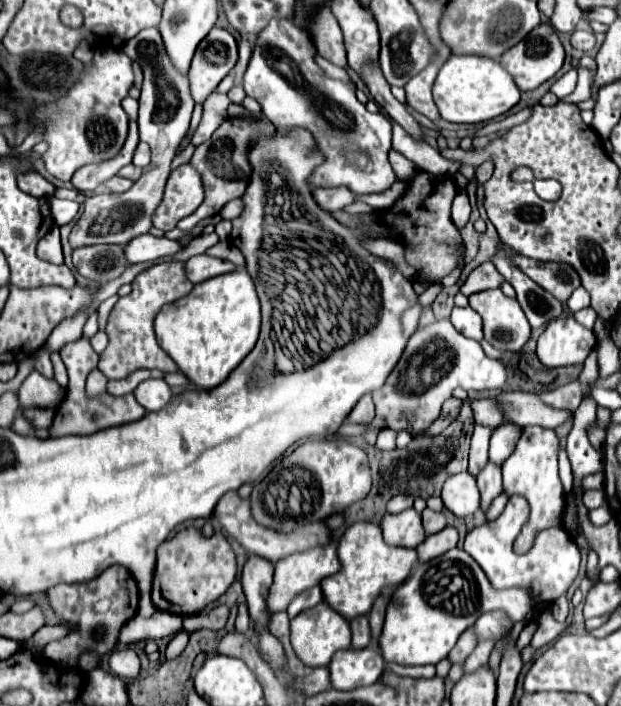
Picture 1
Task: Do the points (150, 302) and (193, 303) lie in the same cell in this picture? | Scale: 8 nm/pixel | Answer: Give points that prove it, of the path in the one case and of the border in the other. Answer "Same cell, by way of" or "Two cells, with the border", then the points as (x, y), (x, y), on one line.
Two cells, with the border (178, 370), (175, 361), (157, 343), (154, 322), (157, 313), (165, 305), (177, 302), (185, 297), (185, 295), (188, 295), (193, 290), (194, 285)

